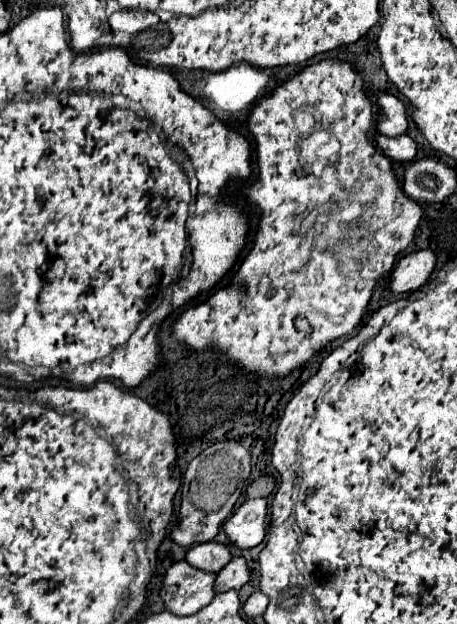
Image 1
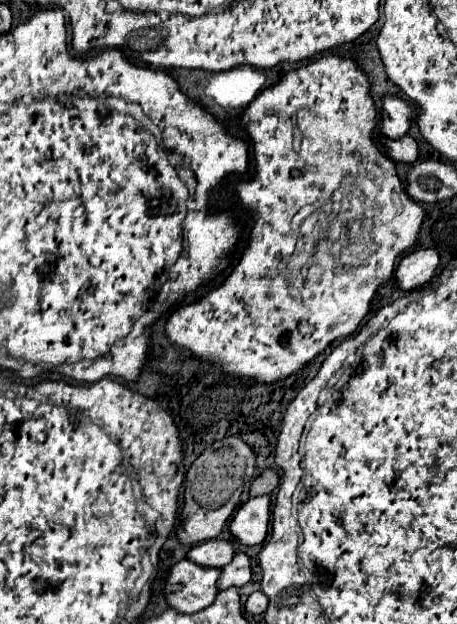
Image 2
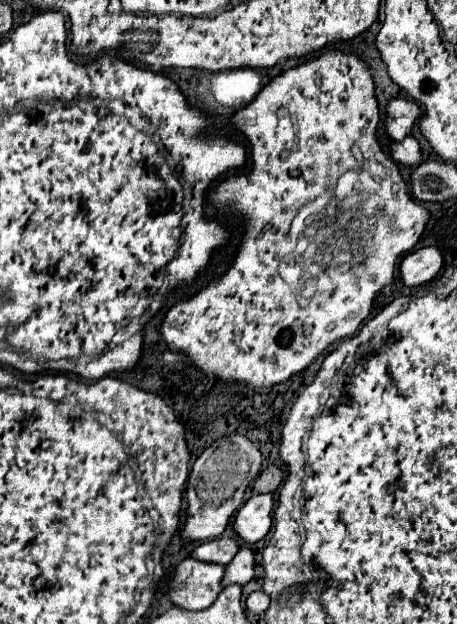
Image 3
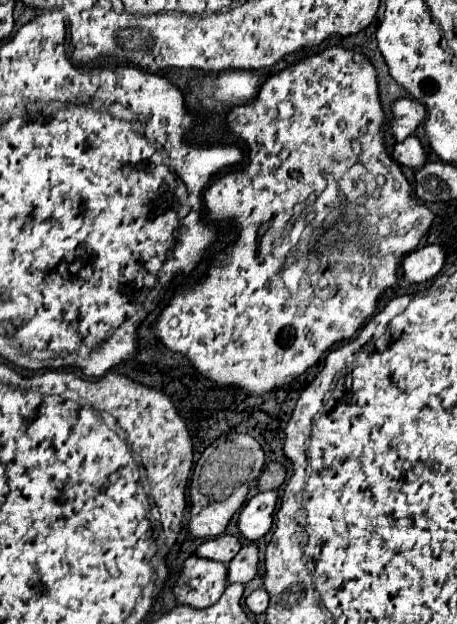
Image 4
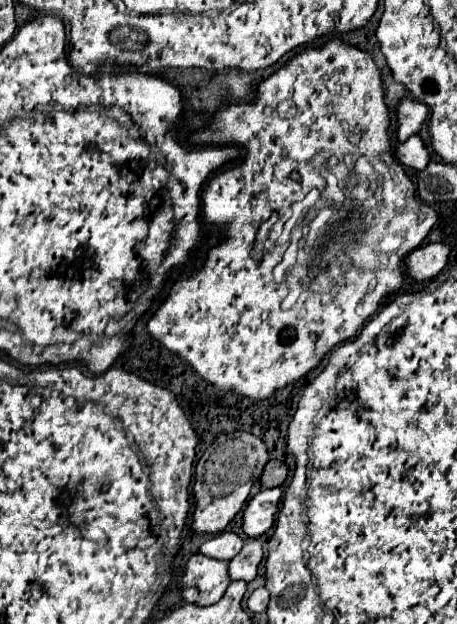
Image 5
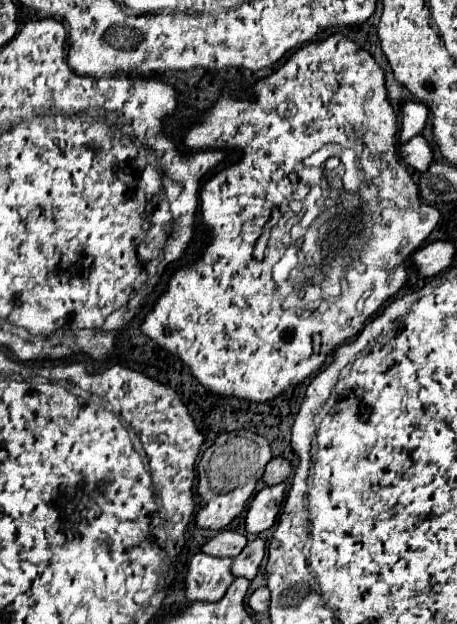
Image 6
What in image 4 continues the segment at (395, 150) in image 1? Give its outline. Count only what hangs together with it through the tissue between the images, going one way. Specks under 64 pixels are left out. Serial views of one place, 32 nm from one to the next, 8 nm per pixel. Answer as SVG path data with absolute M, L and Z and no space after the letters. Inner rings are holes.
M408 136L404 142L396 144L392 150L392 158L402 164L402 166L410 166L410 168L420 168L426 162L426 154L424 148L420 144L420 140L416 136Z

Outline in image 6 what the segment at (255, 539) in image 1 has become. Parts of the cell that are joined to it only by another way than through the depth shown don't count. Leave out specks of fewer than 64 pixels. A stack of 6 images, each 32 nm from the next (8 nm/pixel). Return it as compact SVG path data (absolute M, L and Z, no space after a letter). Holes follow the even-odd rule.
M276 484L260 490L254 496L244 520L248 534L262 534L274 526L284 500L284 490L286 490L286 484Z

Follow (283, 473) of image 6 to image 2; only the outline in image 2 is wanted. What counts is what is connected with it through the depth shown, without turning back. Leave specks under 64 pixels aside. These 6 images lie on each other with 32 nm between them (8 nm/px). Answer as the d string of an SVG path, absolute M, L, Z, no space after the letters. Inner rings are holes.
M274 470L262 472L252 484L250 484L250 496L268 496L278 486L278 474Z

